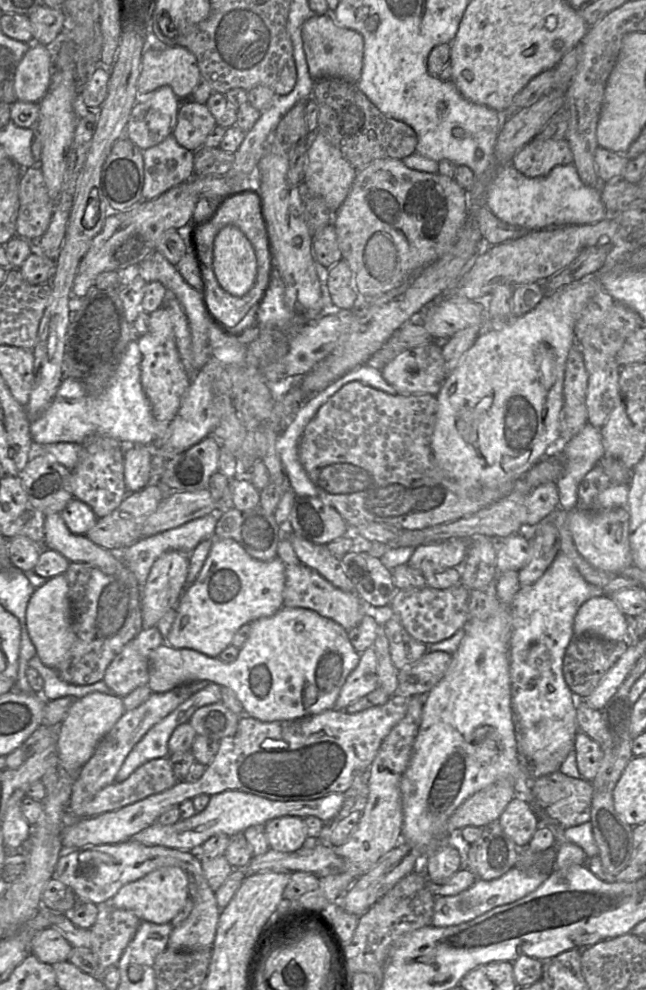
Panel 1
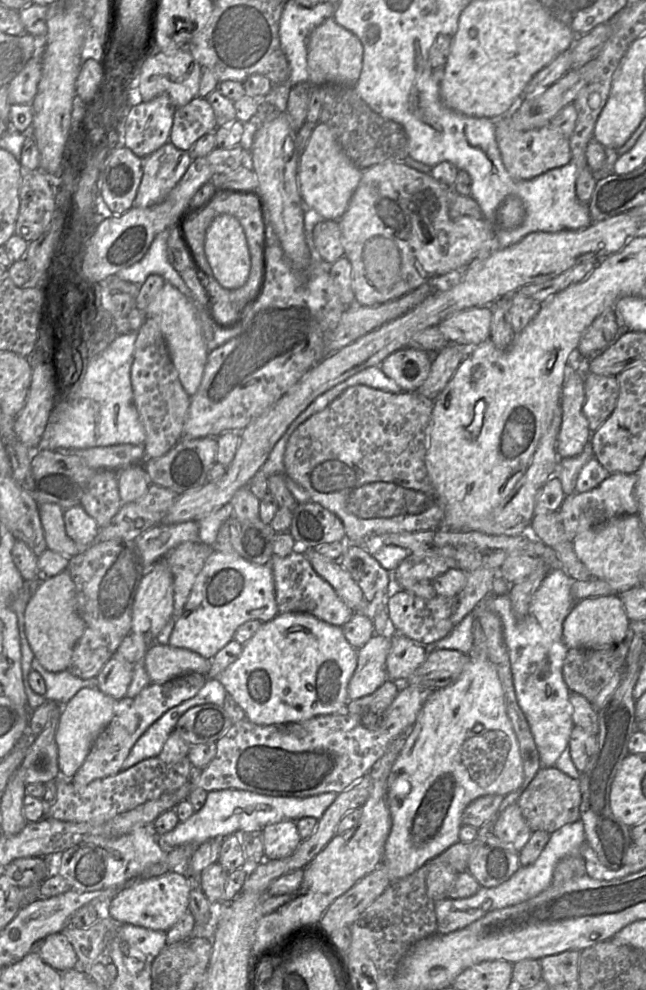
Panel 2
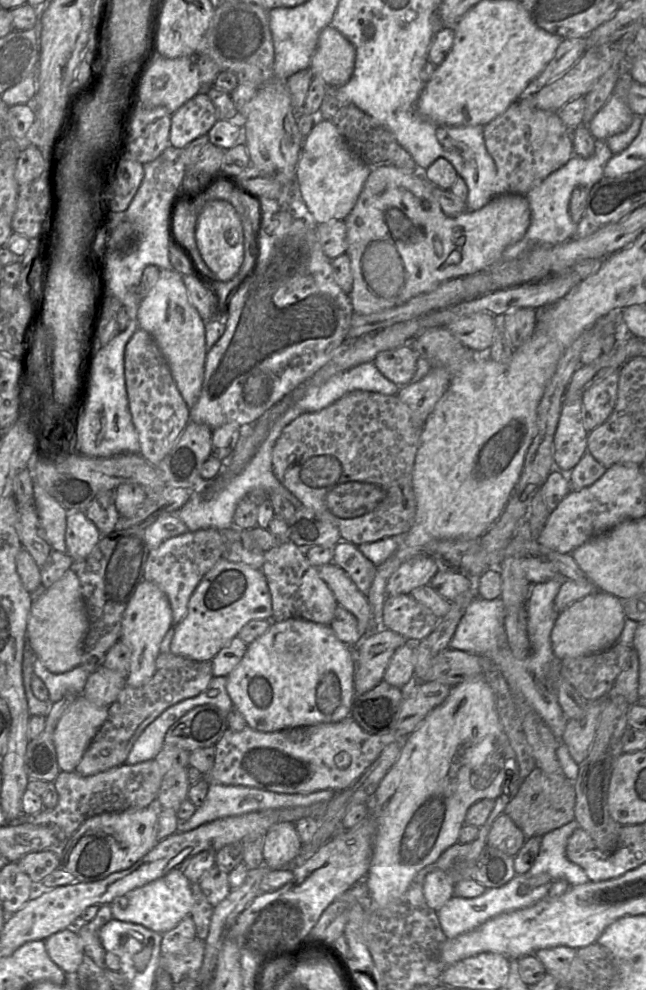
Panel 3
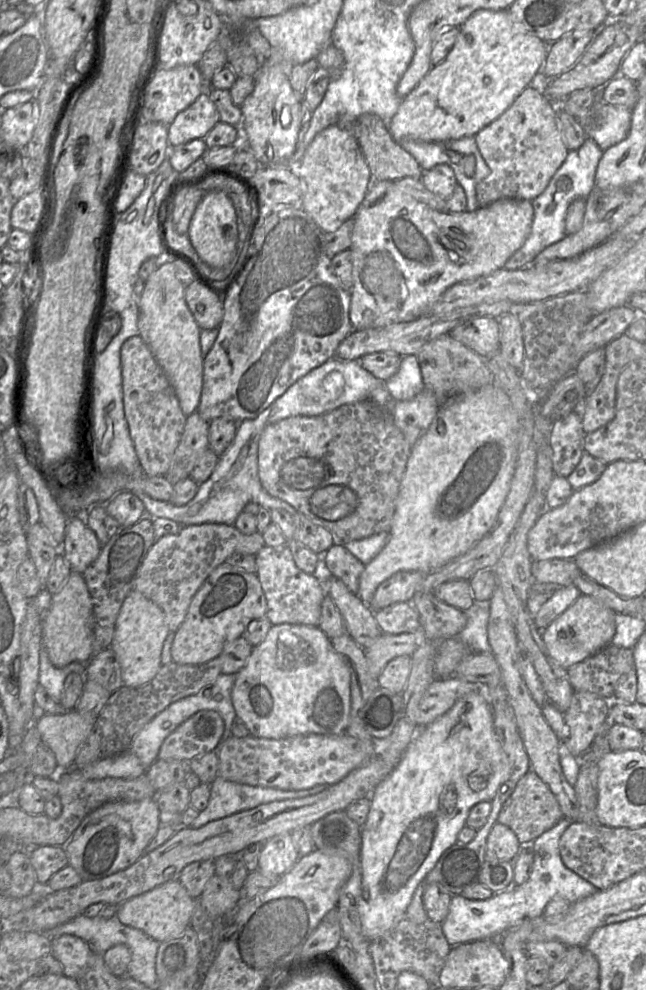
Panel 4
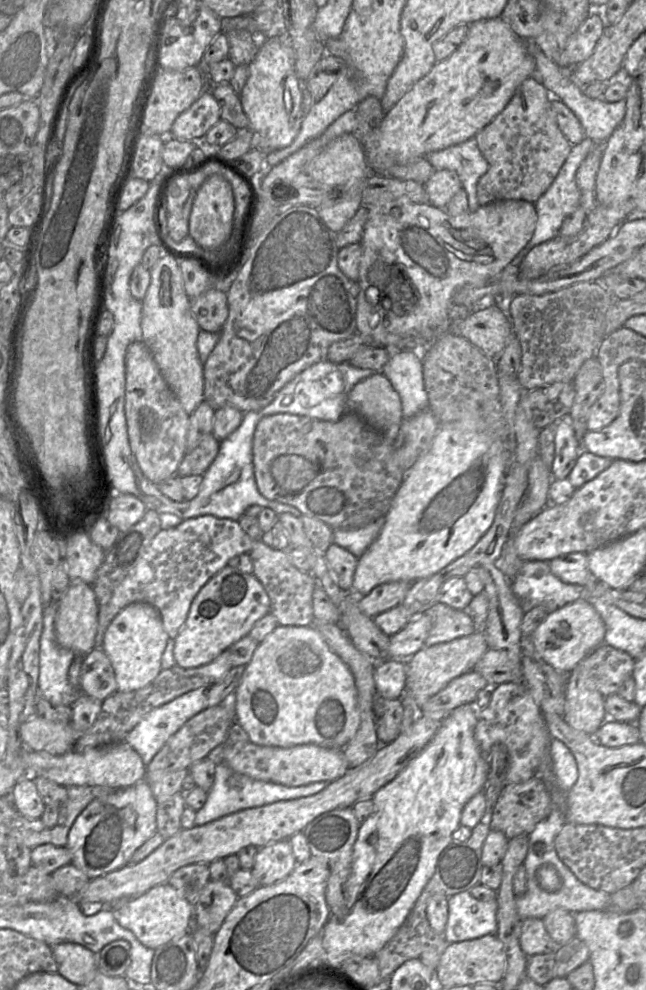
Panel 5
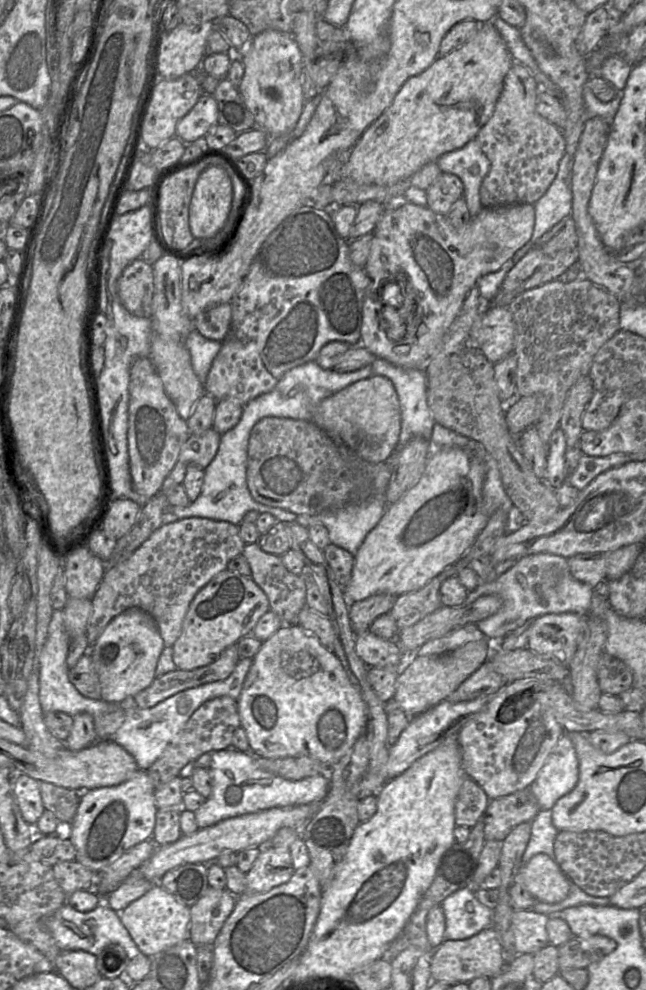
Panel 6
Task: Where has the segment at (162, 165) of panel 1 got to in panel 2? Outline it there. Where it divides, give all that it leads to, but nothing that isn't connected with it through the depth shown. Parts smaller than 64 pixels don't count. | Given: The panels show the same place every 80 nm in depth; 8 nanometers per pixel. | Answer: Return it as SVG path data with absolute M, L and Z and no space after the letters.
M171 141L143 158L143 177L134 200L134 207L145 208L162 202L182 179L192 161L190 152L178 149Z

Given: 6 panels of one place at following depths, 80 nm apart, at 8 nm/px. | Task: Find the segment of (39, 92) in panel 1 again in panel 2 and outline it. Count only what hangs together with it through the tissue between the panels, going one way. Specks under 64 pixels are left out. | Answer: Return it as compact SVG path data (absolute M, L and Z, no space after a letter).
M34 53L22 70L8 83L10 104L30 104L36 95L40 77L40 53Z

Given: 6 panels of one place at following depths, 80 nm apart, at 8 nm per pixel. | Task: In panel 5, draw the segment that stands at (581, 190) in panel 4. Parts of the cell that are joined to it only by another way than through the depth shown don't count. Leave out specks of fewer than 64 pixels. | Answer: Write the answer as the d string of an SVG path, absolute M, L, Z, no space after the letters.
M585 137L579 144L572 145L571 150L555 179L544 194L534 203L537 220L531 239L500 274L518 274L519 266L528 252L533 247L554 239L559 233L564 218L579 206L580 191L576 184L575 176L578 167L588 155L594 144L595 143L591 139Z

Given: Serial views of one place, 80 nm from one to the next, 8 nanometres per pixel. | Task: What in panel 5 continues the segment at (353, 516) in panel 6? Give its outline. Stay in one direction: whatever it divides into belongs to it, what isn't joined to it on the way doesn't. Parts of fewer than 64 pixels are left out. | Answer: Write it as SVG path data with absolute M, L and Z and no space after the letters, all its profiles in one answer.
M382 517L360 528L333 529L333 543L358 559L378 537L384 522L385 517Z

